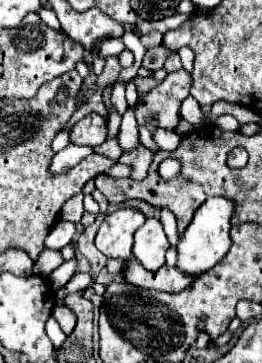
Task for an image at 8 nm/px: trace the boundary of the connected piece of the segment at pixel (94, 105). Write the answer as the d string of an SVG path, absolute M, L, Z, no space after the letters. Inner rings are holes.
M94 92L92 98L90 98L82 108L78 108L78 110L74 112L74 116L68 120L65 129L72 128L78 120L82 120L84 116L88 116L88 114L92 114L92 112L96 112L96 114L100 114L100 116L106 116L106 108L104 108L104 102L102 102L102 92Z

